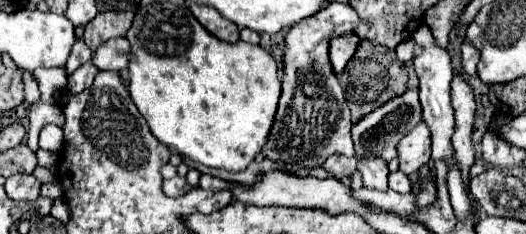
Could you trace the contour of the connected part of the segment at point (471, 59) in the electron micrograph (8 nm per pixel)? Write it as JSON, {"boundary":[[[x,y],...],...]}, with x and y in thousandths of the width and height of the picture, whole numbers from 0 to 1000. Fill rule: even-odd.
{"boundary":[[[880,188],[880,197],[876,197],[876,222],[880,222],[880,248],[876,248],[880,316],[884,316],[884,325],[907,325],[911,222],[907,222],[899,197],[892,197],[892,188]]]}

